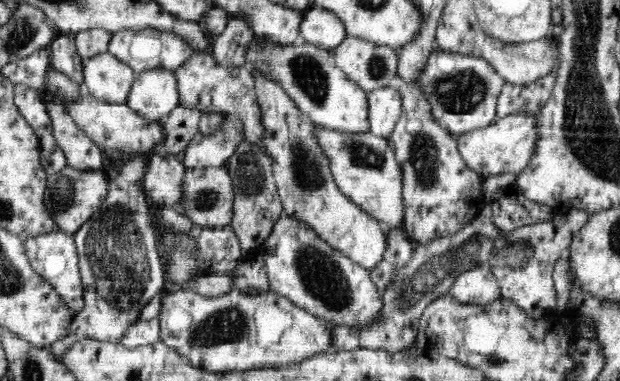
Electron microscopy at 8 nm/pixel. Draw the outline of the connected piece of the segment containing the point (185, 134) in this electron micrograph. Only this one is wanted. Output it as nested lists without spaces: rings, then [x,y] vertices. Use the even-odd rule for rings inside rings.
[[[176,106],[171,114],[162,120],[166,131],[166,142],[149,151],[135,153],[132,160],[120,170],[118,176],[109,180],[107,198],[103,200],[101,206],[74,234],[84,307],[73,318],[69,326],[69,336],[47,348],[58,362],[63,363],[65,353],[83,340],[121,344],[130,330],[129,326],[134,326],[139,321],[141,310],[149,304],[149,300],[153,296],[160,296],[168,289],[163,265],[164,255],[161,254],[157,236],[151,227],[147,194],[138,180],[142,182],[149,155],[155,153],[175,155],[186,150],[195,134],[199,133],[199,118],[201,118],[199,109]]]

